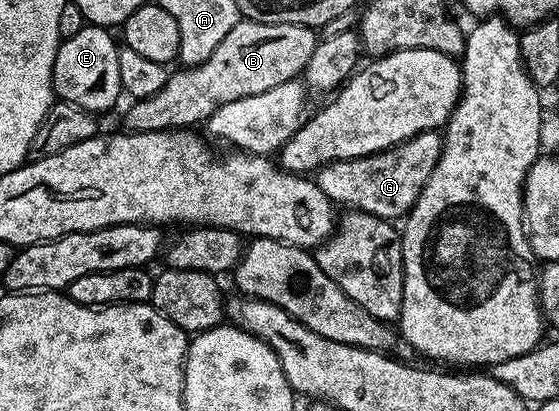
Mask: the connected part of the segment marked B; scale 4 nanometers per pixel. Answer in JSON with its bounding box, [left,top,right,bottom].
[124,18,318,132]

